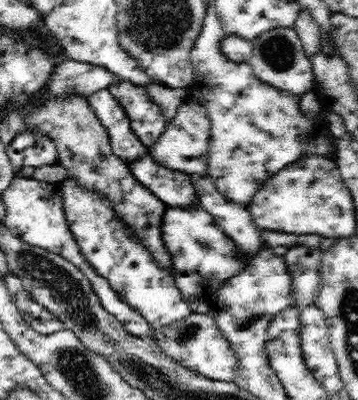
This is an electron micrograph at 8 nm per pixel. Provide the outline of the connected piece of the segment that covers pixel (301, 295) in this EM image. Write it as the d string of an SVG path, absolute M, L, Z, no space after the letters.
M290 246L282 256L293 280L297 305L312 305L317 299L322 251L319 247Z

